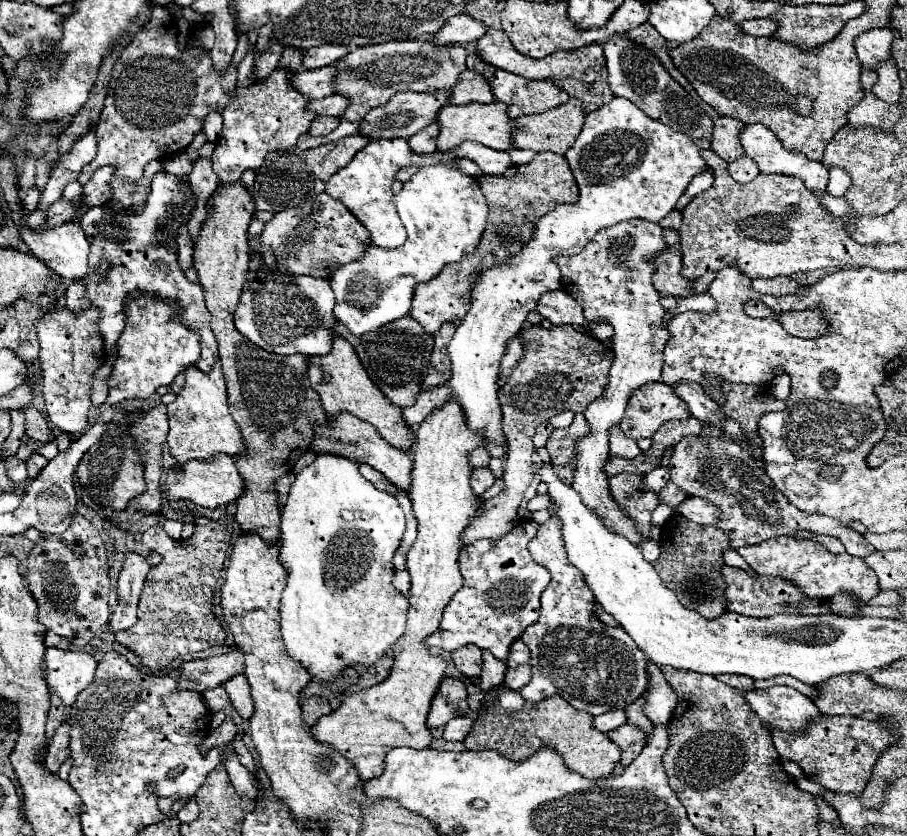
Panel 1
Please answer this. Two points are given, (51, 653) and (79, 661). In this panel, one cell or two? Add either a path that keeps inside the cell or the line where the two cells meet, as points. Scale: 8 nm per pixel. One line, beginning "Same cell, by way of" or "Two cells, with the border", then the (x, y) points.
Same cell, by way of (71, 659)

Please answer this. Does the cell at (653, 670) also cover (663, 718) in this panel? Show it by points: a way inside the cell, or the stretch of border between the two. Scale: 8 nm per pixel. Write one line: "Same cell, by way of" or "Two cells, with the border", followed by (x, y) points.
Same cell, by way of (664, 694)

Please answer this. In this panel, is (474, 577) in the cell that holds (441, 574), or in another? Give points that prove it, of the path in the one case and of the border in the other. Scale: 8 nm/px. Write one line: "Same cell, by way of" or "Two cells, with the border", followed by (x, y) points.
Two cells, with the border (432, 650), (425, 646), (425, 638), (430, 636), (439, 627), (445, 606), (464, 584), (464, 578), (459, 570), (459, 554), (462, 547)

